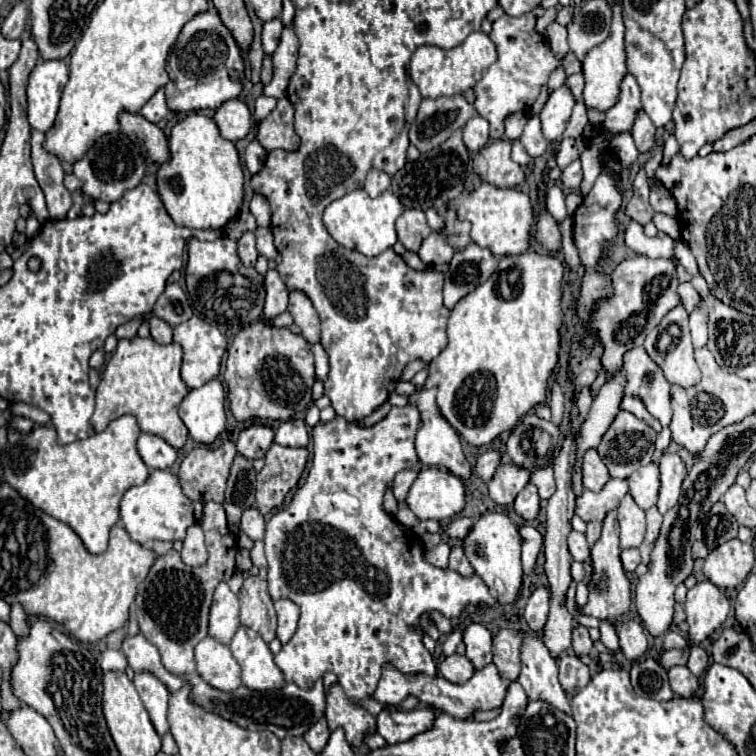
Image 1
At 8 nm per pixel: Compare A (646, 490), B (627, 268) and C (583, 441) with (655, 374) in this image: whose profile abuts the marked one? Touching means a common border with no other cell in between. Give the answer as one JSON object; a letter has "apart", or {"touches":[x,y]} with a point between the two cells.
{"A":"apart","B":{"touches":[628,352]},"C":{"touches":[626,380]}}

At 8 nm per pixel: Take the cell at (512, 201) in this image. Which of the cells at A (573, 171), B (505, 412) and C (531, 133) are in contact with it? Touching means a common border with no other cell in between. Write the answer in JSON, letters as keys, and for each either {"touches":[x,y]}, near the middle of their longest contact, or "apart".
{"A":"apart","B":{"touches":[513,254]},"C":"apart"}

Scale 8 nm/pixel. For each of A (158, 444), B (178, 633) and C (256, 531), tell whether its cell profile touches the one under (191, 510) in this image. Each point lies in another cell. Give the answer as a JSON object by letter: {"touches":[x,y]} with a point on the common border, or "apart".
{"A":{"touches":[159,469]},"B":{"touches":[202,512]},"C":"apart"}

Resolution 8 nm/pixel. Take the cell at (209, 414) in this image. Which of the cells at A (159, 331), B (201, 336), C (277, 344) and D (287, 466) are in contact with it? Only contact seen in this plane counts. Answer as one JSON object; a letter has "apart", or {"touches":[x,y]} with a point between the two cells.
{"A":"apart","B":{"touches":[204,383]},"C":{"touches":[226,398]},"D":"apart"}

